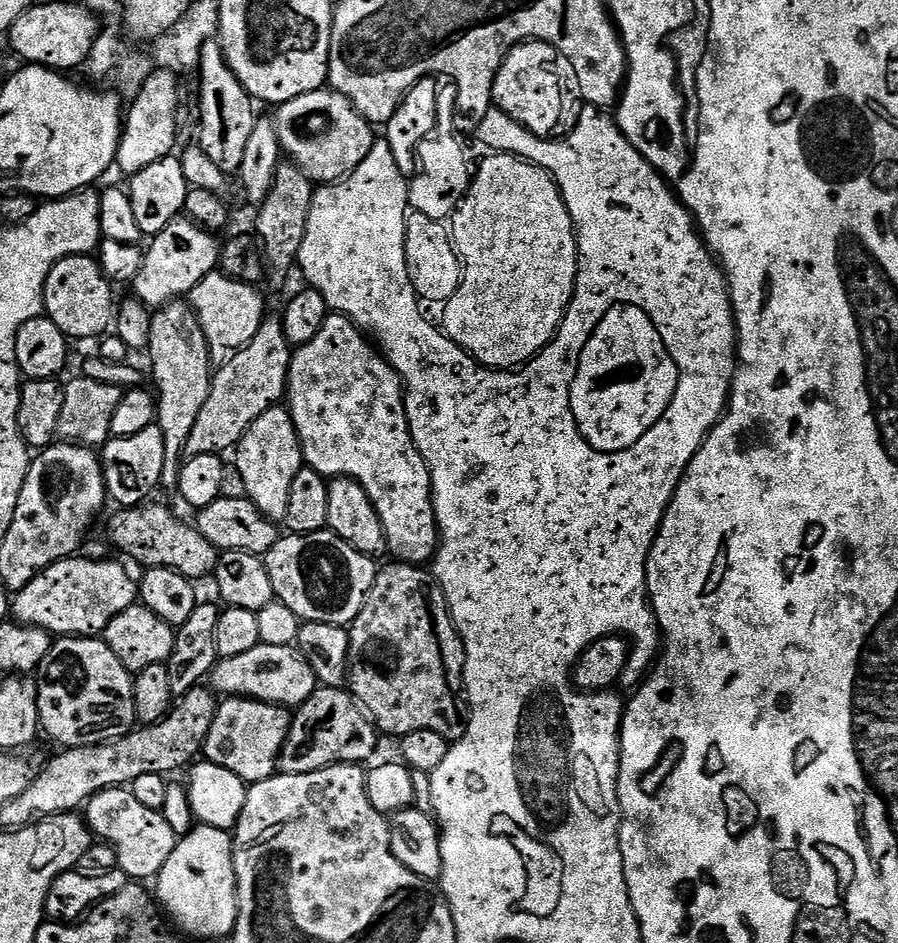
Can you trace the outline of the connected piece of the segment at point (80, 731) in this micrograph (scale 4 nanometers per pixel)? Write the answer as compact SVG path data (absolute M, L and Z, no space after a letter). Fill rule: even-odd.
M62 636L53 643L50 654L40 663L38 679L36 680L36 693L38 694L38 710L40 711L40 726L43 735L49 736L54 743L60 744L61 749L81 748L91 744L105 744L108 740L120 740L137 727L136 711L134 710L134 690L132 689L133 673L127 672L122 666L120 659L110 650L110 646L104 643L103 639L90 636Z

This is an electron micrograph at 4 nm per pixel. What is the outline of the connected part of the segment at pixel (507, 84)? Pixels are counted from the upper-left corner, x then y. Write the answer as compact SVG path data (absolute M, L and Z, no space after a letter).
M526 40L509 50L496 72L492 102L534 135L563 138L580 121L582 101L578 74L574 74L570 58L566 58L554 46L541 40Z

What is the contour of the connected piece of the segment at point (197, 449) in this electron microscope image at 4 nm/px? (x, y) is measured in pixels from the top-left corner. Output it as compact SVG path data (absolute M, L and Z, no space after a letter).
M265 319L258 334L239 352L233 352L215 369L210 398L190 430L190 442L186 442L185 457L198 454L224 454L227 448L235 449L246 430L266 410L277 407L288 391L288 367L294 348L289 344L284 325L279 319Z

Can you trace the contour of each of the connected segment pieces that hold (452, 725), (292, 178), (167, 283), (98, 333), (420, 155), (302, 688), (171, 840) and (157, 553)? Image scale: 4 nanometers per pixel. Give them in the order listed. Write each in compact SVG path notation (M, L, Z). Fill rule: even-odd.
M399 562L391 563L386 565L385 568L383 565L377 571L370 594L366 598L358 618L352 621L350 625L347 687L356 697L360 707L372 717L381 733L389 732L393 738L399 738L406 734L414 734L414 730L434 730L434 734L442 734L442 738L446 738L450 742L461 740L465 732L468 731L468 717L470 715L470 701L464 691L464 637L461 636L459 628L452 620L444 592L440 589L440 583L436 580L435 575L424 566Z
M281 163L276 171L274 186L270 194L259 205L256 216L255 235L262 245L262 255L270 269L272 280L280 284L288 276L291 268L295 269L298 257L302 250L302 238L306 238L306 222L310 218L310 206L312 205L312 194L314 191L313 181L309 180L301 168L295 163Z
M187 218L170 222L166 230L151 237L149 244L152 245L147 245L142 270L138 270L134 281L134 296L152 310L159 310L177 298L187 297L200 285L202 278L217 271L220 263L221 241L207 228L193 224Z
M91 255L67 256L57 262L54 270L50 270L50 278L46 278L44 311L69 341L95 341L113 327L116 318L118 299L112 293L112 288L113 281L109 280Z
M451 82L439 87L437 96L437 134L419 144L416 155L418 163L417 174L409 183L409 205L432 219L445 221L459 207L468 186L471 183L472 170L468 168L466 154L461 144L452 136L455 131L458 113L457 86Z
M260 643L238 658L221 659L210 673L210 684L225 697L246 696L249 700L261 700L267 704L299 706L316 693L318 681L308 659L293 645L272 646Z
M113 786L93 796L86 805L86 819L93 837L112 845L118 854L118 867L133 881L148 882L159 876L166 858L176 849L176 831L166 822L163 811L142 806L127 787Z
M160 504L125 508L108 524L108 536L120 552L144 564L145 569L169 568L181 572L189 580L211 577L216 571L218 550L201 534L195 523L179 520L168 508Z

